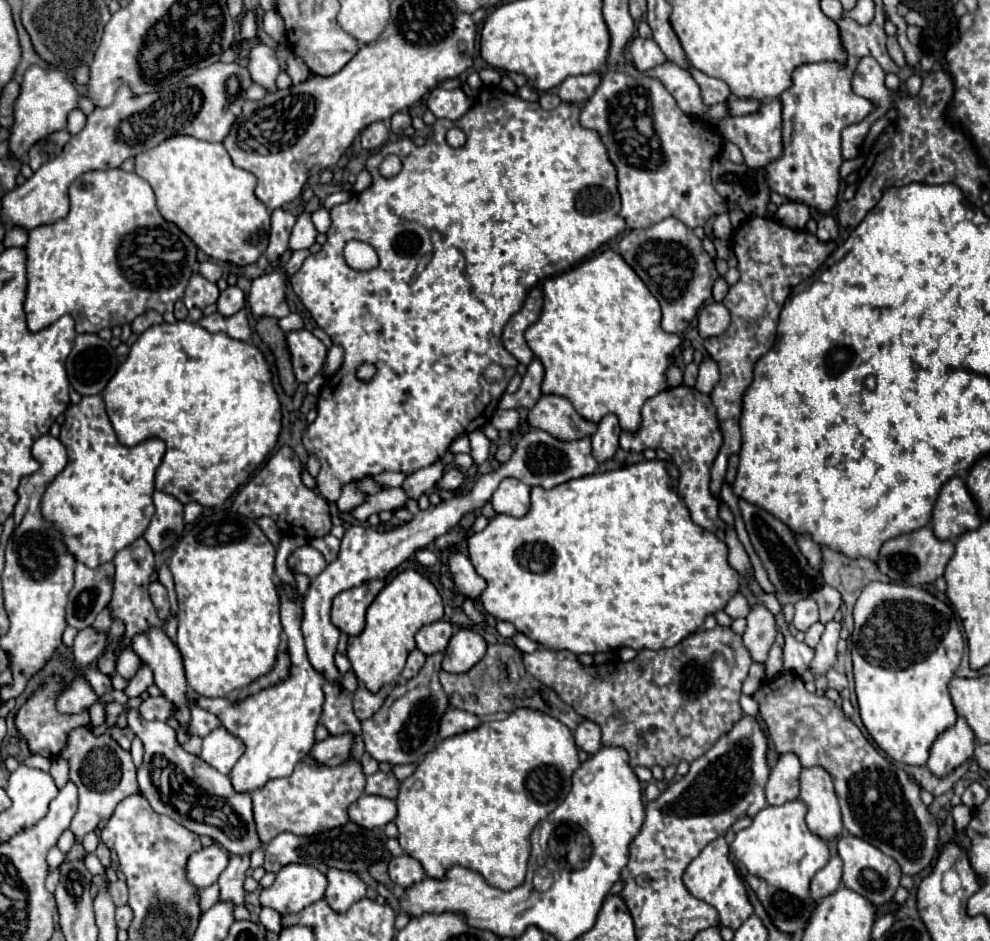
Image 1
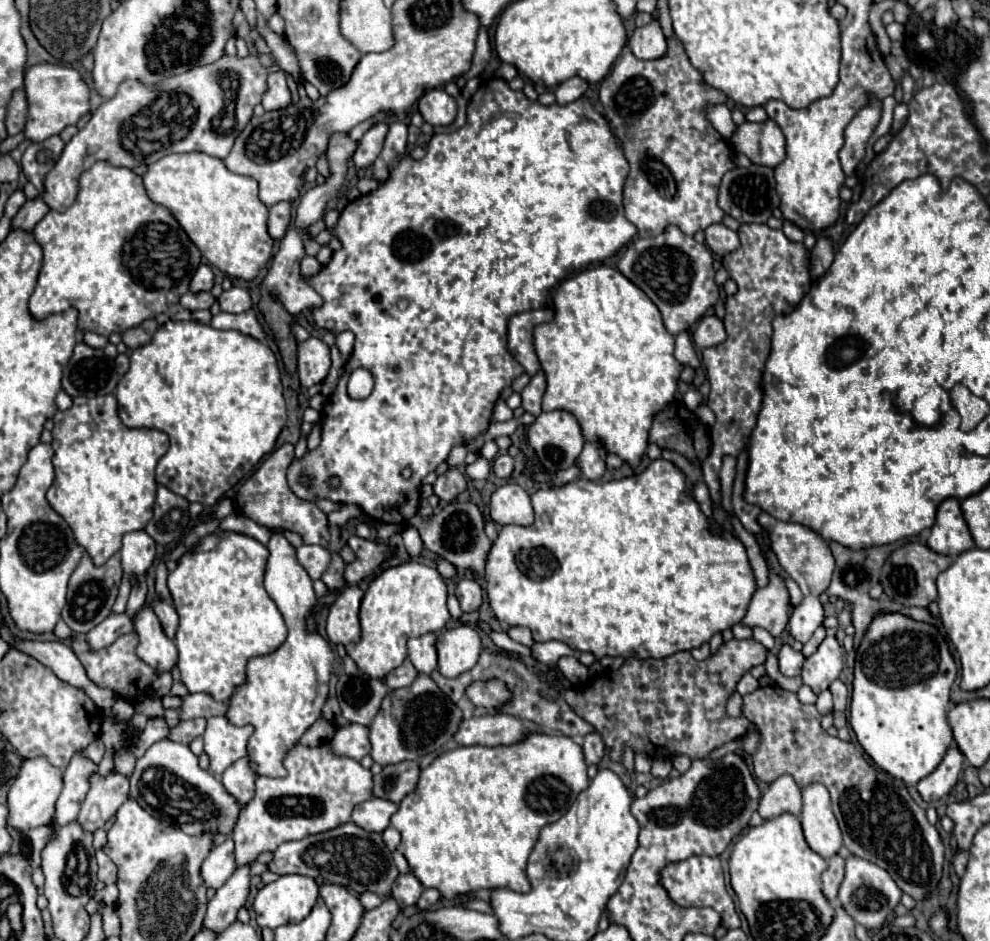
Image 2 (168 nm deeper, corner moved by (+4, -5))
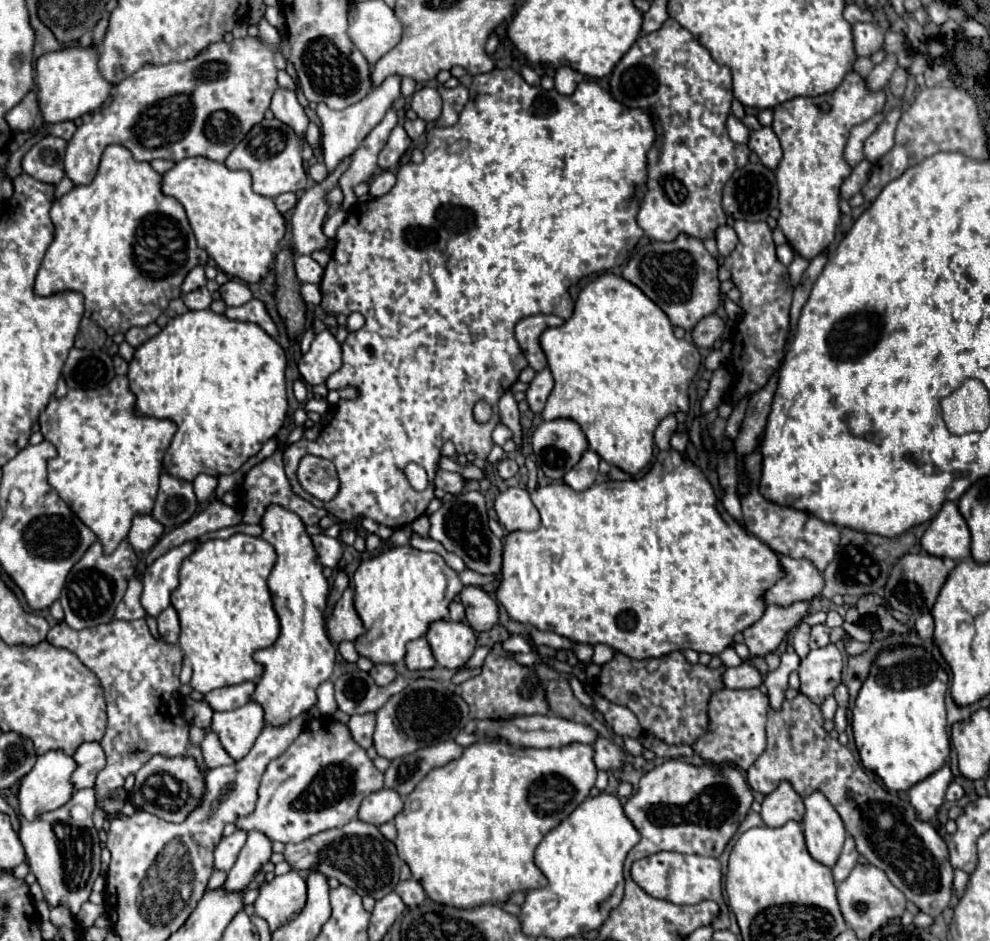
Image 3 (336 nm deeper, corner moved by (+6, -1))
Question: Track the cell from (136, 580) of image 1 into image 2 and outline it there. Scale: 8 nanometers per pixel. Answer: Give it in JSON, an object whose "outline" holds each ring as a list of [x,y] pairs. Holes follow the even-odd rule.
{"outline":[[[145,531],[127,533],[123,537],[123,547],[119,551],[123,571],[133,577],[143,575],[153,565],[155,551],[157,551],[157,543]]]}

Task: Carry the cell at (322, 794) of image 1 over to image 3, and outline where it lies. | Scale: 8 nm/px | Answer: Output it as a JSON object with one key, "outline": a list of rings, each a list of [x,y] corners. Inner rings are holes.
{"outline":[[[311,719],[305,731],[293,741],[293,745],[267,765],[259,783],[259,799],[255,811],[247,817],[239,817],[235,827],[241,831],[259,831],[267,835],[269,841],[301,843],[309,835],[349,823],[357,815],[361,799],[379,789],[383,789],[383,773],[375,769],[365,749],[361,749],[351,739],[349,729],[335,719]]]}

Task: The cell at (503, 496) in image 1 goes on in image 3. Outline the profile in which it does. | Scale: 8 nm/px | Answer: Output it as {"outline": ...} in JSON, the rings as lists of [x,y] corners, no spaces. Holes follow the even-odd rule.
{"outline":[[[509,487],[501,491],[495,499],[495,511],[499,523],[507,531],[535,531],[541,525],[539,513],[523,487]]]}

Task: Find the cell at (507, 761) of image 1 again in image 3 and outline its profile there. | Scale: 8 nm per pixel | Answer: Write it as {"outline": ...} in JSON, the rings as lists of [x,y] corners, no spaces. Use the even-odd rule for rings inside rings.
{"outline":[[[479,741],[473,743],[469,747],[465,747],[463,755],[459,759],[449,761],[447,765],[433,769],[415,789],[413,793],[409,793],[405,797],[405,807],[401,813],[395,815],[393,823],[397,827],[397,839],[395,839],[395,847],[399,853],[399,859],[403,859],[411,873],[413,879],[417,879],[425,893],[441,905],[451,905],[451,907],[461,907],[461,909],[473,909],[481,903],[505,903],[511,891],[527,891],[527,889],[537,889],[537,887],[545,887],[547,879],[545,875],[535,867],[533,863],[533,851],[539,845],[539,841],[545,837],[547,831],[551,831],[553,827],[557,827],[557,823],[561,823],[561,819],[565,819],[567,815],[571,815],[571,811],[589,795],[593,783],[597,777],[597,767],[593,767],[593,747],[583,745],[583,743],[569,743],[561,749],[527,749],[527,747],[513,747],[505,741]]]}

